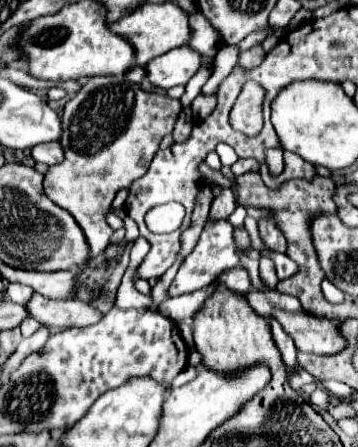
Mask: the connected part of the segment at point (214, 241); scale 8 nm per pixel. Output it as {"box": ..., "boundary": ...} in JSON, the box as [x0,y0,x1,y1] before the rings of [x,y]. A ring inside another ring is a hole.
{"box":[169,220,239,296],"boundary":[[[207,220],[207,224],[201,232],[201,238],[197,242],[197,246],[193,248],[193,254],[185,258],[185,262],[181,264],[171,288],[169,288],[169,294],[171,296],[179,296],[179,294],[185,294],[185,292],[193,292],[193,290],[199,290],[199,288],[205,288],[209,286],[223,270],[227,268],[233,268],[233,266],[239,266],[239,256],[237,256],[237,248],[235,248],[235,242],[233,242],[233,226],[227,222],[227,220]]]}

